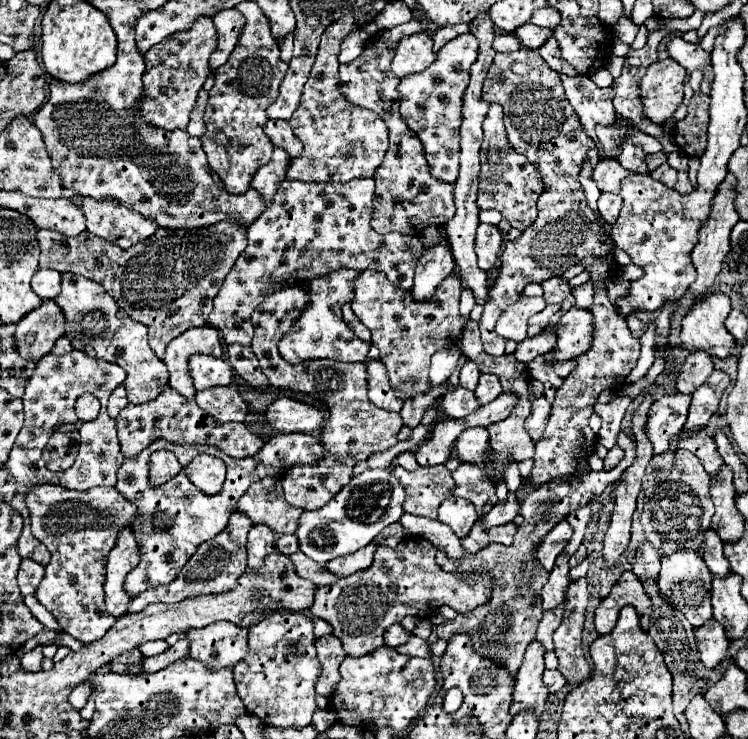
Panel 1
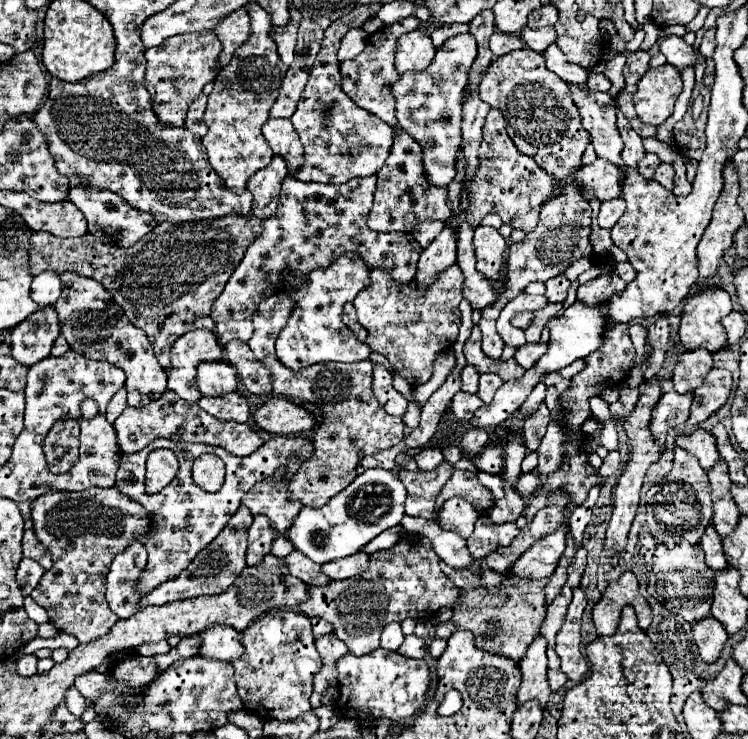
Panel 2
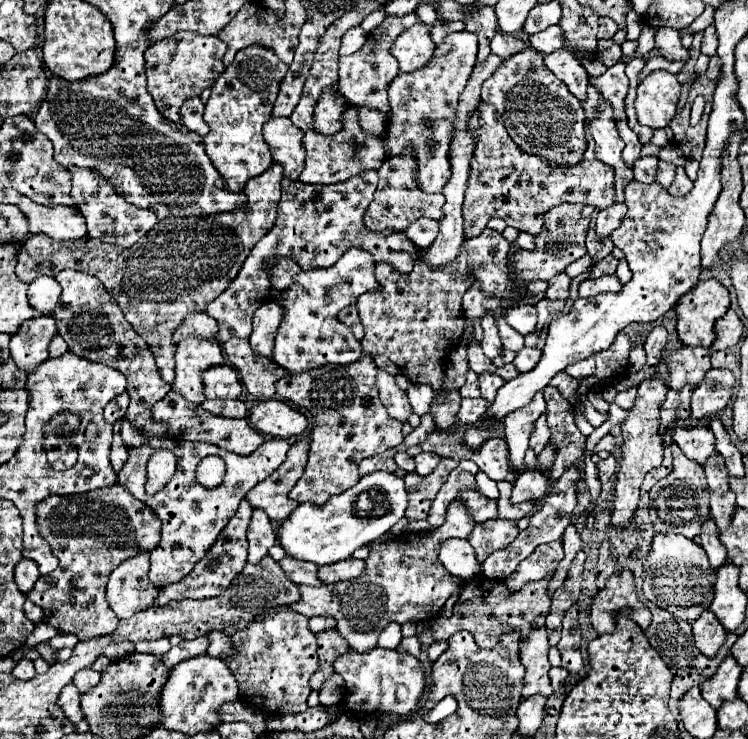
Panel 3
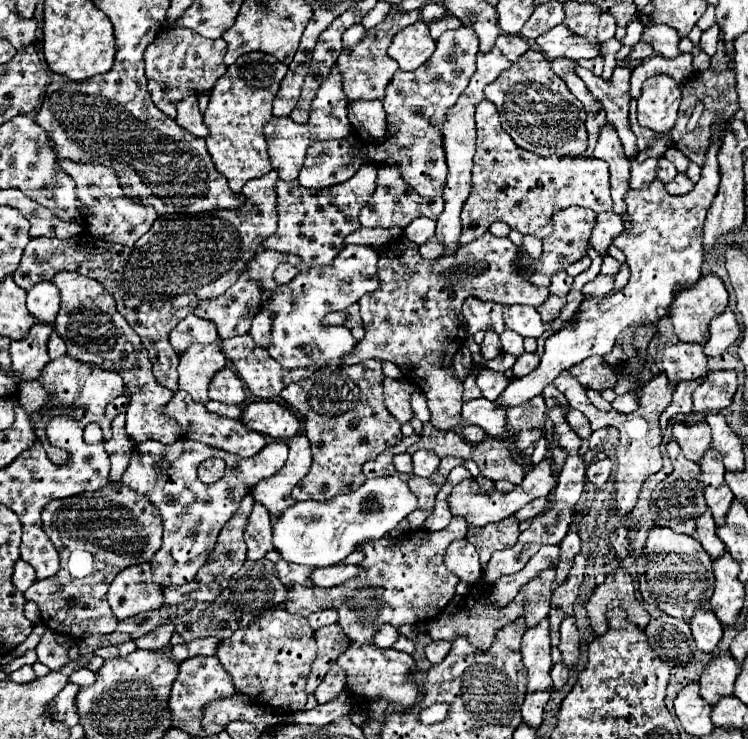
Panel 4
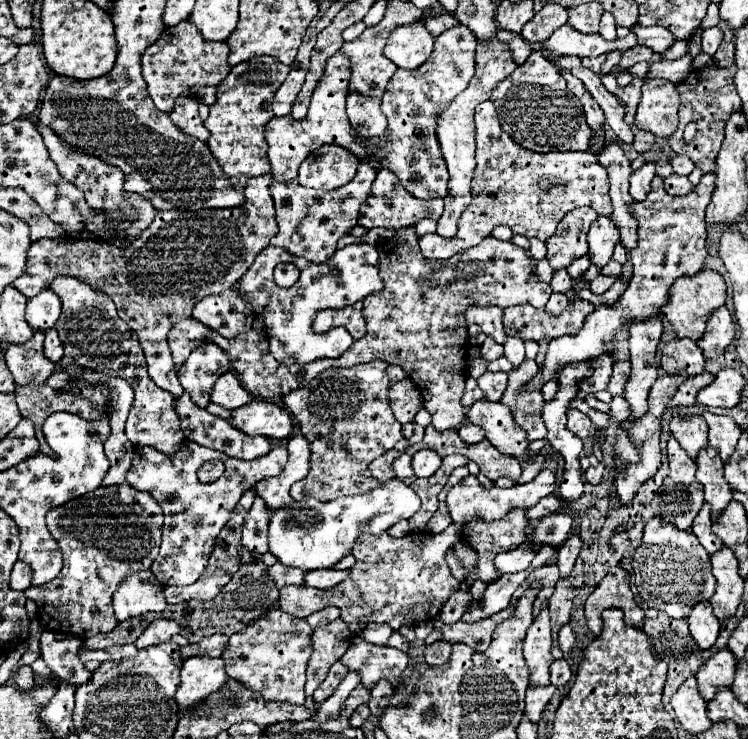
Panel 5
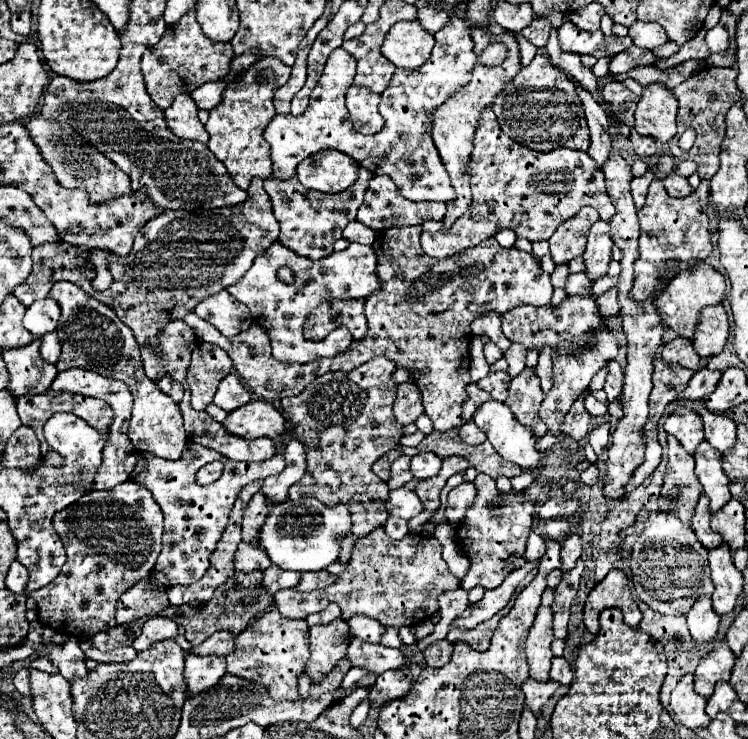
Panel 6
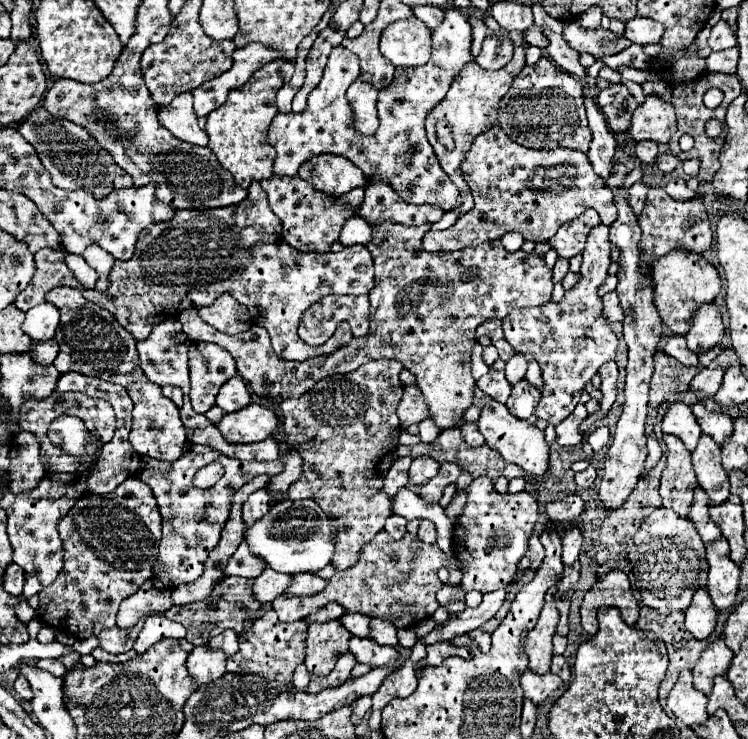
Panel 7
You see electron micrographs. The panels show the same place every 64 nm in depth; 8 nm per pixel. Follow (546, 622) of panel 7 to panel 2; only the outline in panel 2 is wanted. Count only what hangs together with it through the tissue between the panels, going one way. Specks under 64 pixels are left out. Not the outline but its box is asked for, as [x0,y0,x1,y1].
[516,636,550,706]

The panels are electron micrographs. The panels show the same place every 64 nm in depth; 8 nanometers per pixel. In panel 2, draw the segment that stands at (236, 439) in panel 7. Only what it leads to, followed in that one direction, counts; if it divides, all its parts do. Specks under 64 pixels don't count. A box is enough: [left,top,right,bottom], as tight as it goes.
[256,396,316,436]

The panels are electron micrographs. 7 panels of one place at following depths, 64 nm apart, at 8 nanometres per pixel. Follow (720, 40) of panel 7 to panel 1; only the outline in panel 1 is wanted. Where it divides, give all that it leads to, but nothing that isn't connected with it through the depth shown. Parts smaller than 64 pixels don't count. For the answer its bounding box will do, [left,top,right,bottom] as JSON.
[700,24,724,52]

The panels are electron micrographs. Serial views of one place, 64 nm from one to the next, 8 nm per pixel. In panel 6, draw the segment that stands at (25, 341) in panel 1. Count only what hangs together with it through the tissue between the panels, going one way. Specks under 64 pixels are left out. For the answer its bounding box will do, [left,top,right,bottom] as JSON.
[4,340,58,396]

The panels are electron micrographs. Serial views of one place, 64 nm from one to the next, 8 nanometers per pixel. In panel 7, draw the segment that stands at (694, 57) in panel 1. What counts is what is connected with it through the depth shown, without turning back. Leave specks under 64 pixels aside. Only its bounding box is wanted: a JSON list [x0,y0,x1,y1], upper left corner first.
[624,16,664,46]

